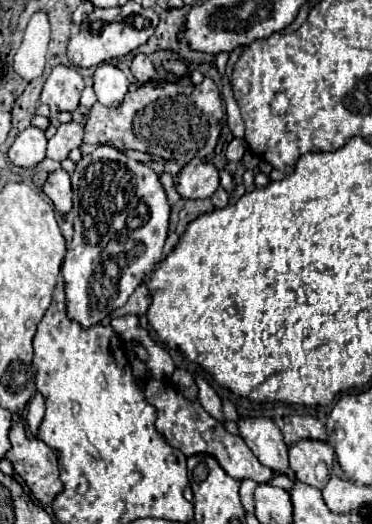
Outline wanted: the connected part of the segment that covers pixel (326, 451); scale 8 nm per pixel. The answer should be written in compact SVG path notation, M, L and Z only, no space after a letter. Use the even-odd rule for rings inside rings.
M301 439L299 443L289 447L289 467L295 473L295 477L307 485L313 485L317 489L323 489L325 483L317 481L315 477L315 465L319 461L325 461L331 469L335 451L327 441L317 439Z

